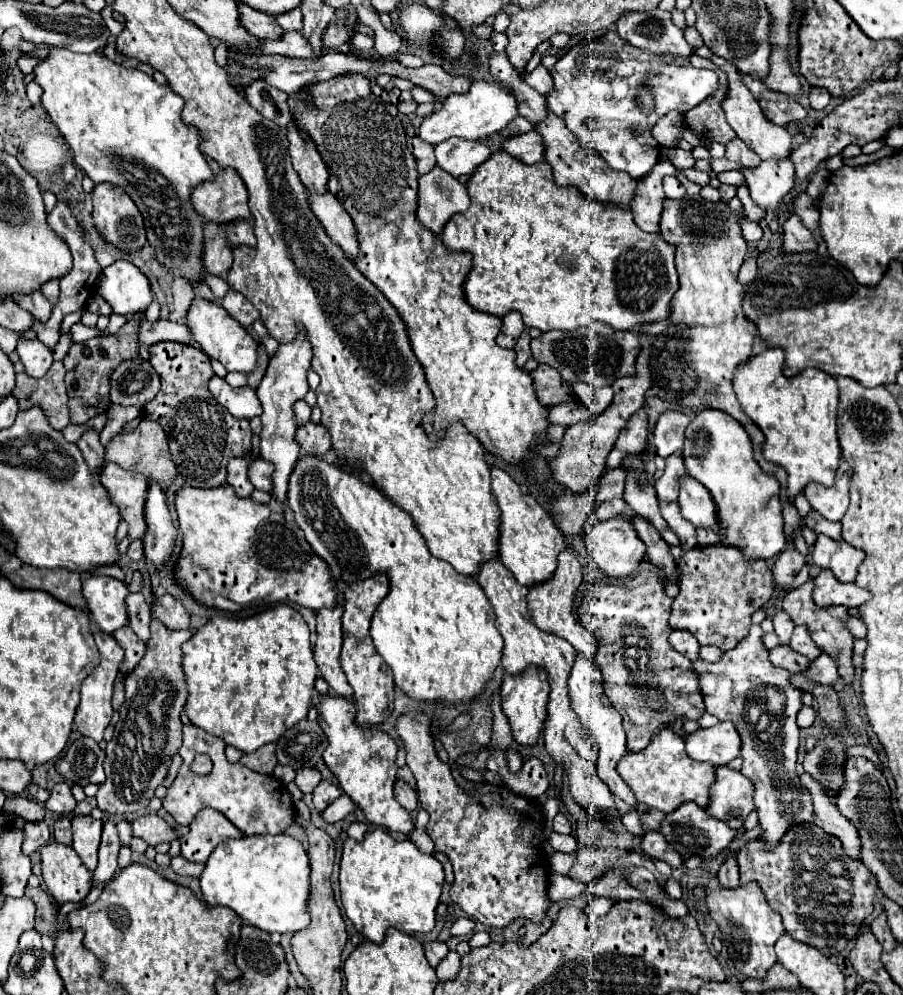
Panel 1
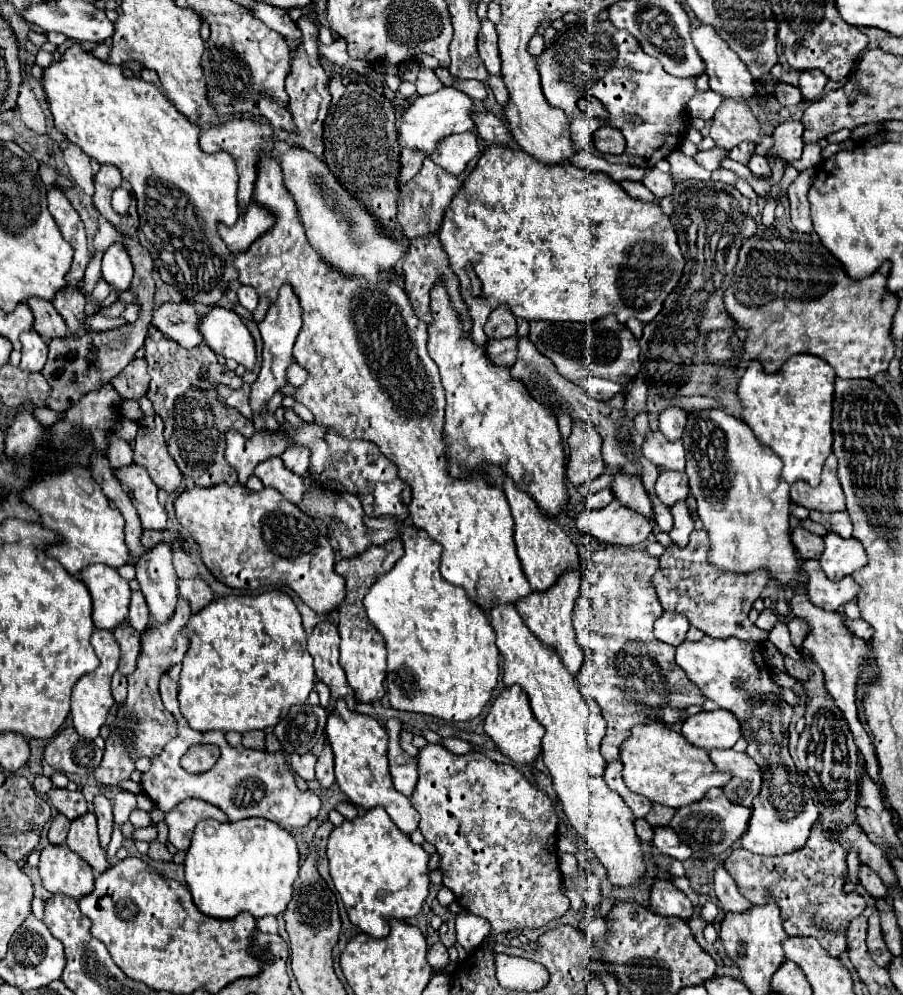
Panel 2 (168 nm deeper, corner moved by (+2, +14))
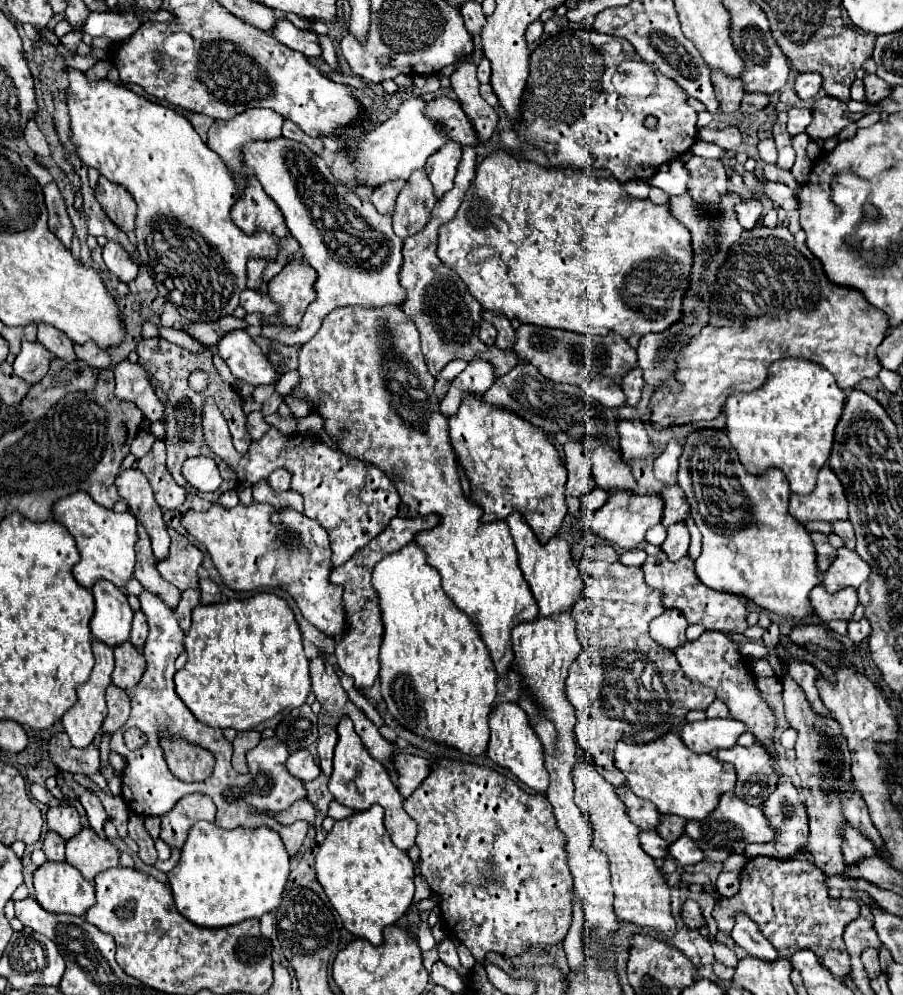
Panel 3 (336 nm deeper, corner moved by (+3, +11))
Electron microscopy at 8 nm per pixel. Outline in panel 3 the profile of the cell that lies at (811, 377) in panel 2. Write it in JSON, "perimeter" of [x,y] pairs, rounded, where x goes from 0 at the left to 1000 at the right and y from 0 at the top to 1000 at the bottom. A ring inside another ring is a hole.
{"perimeter":[[[888,360],[859,362],[839,392],[831,396],[819,394],[804,402],[806,440],[831,476],[844,478],[850,470],[864,470],[879,496],[897,496],[904,488],[906,472],[919,460],[924,430],[937,400],[939,394],[928,390],[924,378],[913,368]]]}

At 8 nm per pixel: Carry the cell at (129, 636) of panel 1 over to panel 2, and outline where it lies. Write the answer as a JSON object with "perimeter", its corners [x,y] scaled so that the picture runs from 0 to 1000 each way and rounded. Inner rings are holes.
{"perimeter":[[[136,626],[130,632],[125,632],[125,638],[134,650],[134,662],[132,662],[132,674],[136,678],[143,678],[150,672],[150,664],[152,664],[152,656],[154,656],[154,640],[156,636],[152,636],[152,632],[147,632],[145,628]]]}

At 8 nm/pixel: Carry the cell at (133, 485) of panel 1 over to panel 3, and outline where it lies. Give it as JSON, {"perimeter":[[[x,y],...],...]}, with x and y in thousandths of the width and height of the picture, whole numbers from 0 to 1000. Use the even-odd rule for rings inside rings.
{"perimeter":[[[144,470],[144,472],[133,474],[126,486],[131,490],[133,501],[144,509],[144,515],[162,531],[173,563],[175,565],[182,563],[186,559],[188,539],[184,535],[184,529],[179,523],[179,513],[168,498],[168,490],[166,490],[162,478],[157,478],[155,472]]]}

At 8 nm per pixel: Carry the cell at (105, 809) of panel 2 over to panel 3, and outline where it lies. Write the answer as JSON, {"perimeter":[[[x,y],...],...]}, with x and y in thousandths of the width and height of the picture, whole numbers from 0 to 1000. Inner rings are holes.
{"perimeter":[[[93,796],[93,798],[86,800],[86,804],[89,804],[89,808],[91,808],[93,814],[95,814],[95,822],[97,822],[97,826],[100,826],[100,832],[102,832],[106,838],[115,840],[113,830],[115,830],[115,826],[117,826],[117,816],[115,816],[115,810],[113,810],[111,802],[109,802],[104,796]]]}

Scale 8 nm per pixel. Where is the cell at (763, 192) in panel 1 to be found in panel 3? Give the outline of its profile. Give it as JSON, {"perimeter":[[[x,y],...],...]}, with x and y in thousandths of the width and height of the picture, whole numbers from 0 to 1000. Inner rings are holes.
{"perimeter":[[[879,107],[873,113],[873,133],[875,135],[886,135],[893,131],[893,127],[899,123],[899,111],[895,109],[884,109]]]}

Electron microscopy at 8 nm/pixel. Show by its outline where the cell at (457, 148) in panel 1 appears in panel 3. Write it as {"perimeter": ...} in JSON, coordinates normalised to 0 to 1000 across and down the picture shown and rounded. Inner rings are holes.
{"perimeter":[[[494,143],[492,149],[487,149],[487,153],[481,153],[472,161],[470,171],[474,173],[483,201],[487,201],[501,189],[509,155],[512,155],[512,147],[507,147],[505,143]]]}

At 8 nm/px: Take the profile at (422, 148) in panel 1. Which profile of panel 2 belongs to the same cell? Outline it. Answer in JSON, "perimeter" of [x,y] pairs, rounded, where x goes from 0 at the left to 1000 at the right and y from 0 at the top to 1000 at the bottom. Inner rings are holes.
{"perimeter":[[[453,148],[444,150],[444,186],[462,176],[462,172],[466,170],[466,164],[471,160],[473,160],[473,156],[468,152],[453,150]]]}

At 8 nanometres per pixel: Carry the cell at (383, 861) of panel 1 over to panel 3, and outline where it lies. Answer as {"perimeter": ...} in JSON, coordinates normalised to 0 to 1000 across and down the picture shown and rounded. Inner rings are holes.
{"perimeter":[[[412,810],[374,824],[350,860],[350,884],[379,923],[381,933],[412,951],[423,947],[425,931],[439,929],[447,921],[458,901],[458,868],[447,854],[434,848],[423,822],[425,814]]]}

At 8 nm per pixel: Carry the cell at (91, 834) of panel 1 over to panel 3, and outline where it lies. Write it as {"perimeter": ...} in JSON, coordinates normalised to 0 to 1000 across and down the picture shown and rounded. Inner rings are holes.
{"perimeter":[[[91,832],[84,842],[73,846],[73,866],[80,868],[89,878],[104,886],[104,880],[111,874],[131,870],[133,856],[117,842],[106,840],[102,832]]]}

